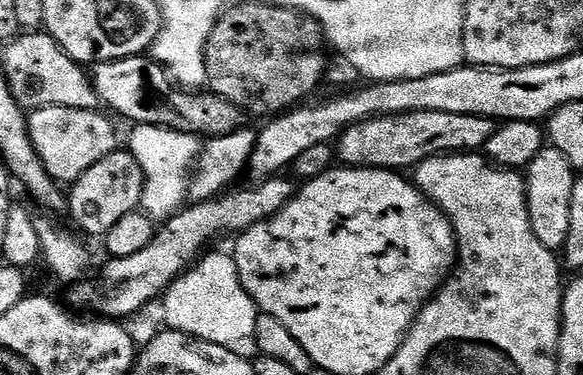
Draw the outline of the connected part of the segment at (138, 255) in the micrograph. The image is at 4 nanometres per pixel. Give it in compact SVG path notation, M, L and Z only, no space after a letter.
M274 176L252 184L254 186L229 188L216 198L178 210L154 233L151 244L147 244L143 252L135 252L135 256L109 258L97 275L94 273L72 283L68 287L68 305L74 311L92 312L105 320L126 320L139 313L148 302L156 303L169 286L201 258L212 238L221 238L224 234L240 235L242 230L249 230L279 213L295 193L294 179L289 176Z

